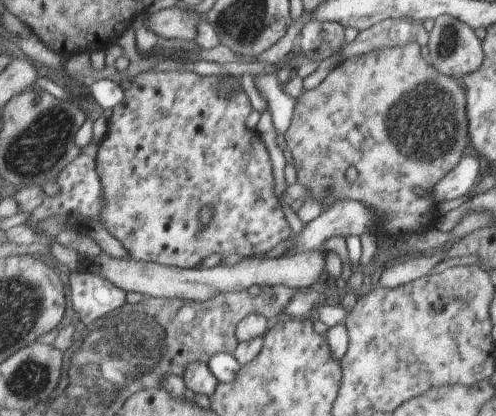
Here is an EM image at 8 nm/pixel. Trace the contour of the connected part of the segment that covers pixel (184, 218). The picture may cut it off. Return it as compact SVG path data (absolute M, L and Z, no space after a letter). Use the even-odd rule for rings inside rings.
M182 70L144 71L133 77L131 81L129 89L125 91L124 99L116 107L113 107L113 114L108 118L108 129L100 141L97 159L98 175L101 176L102 184L105 185L105 195L102 195L104 197L102 214L99 221L113 237L122 243L124 249L130 253L131 259L140 262L156 262L176 268L195 268L212 253L218 253L218 255L236 253L242 257L250 257L251 254L268 253L268 251L274 250L278 243L293 237L286 213L274 191L276 181L274 181L274 173L272 173L270 153L266 151L266 145L256 130L252 131L246 125L248 115L252 113L252 103L244 89L234 89L234 97L224 99L221 96L222 81L224 81L221 74L201 76ZM210 205L216 209L213 214L214 219L208 227L204 227L200 223L200 211Z

